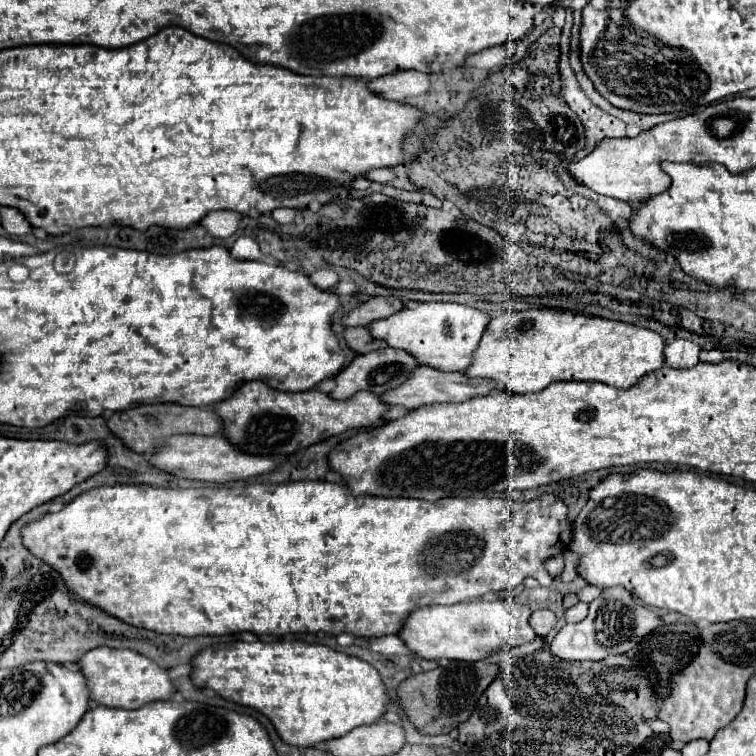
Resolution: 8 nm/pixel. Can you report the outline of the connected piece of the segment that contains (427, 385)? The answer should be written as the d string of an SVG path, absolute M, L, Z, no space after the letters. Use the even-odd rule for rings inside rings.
M420 365L406 383L396 387L394 391L386 391L382 395L382 401L388 405L404 405L406 409L418 409L422 405L434 405L434 403L446 403L446 401L468 401L472 397L488 395L500 391L496 381L490 379L480 379L480 377L468 377L464 373L448 373L448 371L438 371L436 367L426 367Z

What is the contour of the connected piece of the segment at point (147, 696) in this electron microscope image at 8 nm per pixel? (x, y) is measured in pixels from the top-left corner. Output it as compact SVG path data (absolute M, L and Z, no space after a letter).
M96 647L88 651L80 661L80 671L86 675L90 685L90 697L108 707L122 709L138 709L144 703L170 699L176 693L176 687L168 675L168 669L160 667L156 661L132 649L112 649L112 647Z

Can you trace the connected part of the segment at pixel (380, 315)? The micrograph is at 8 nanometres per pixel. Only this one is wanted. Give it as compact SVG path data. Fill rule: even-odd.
M372 297L366 303L360 303L354 311L350 311L342 323L348 327L356 327L356 325L370 325L378 319L386 319L398 311L404 309L404 303L400 299L394 297Z

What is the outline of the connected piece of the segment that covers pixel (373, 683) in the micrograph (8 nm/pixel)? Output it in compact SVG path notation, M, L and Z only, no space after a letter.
M234 641L200 651L192 665L196 687L212 689L228 701L258 709L268 715L278 735L296 747L312 747L338 739L354 727L376 723L392 703L380 673L368 661L318 643Z

